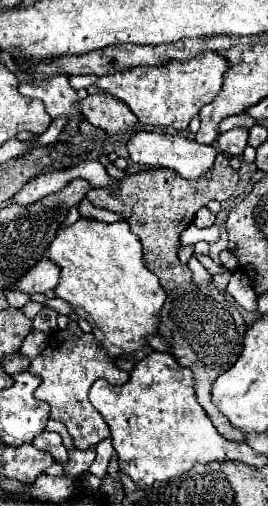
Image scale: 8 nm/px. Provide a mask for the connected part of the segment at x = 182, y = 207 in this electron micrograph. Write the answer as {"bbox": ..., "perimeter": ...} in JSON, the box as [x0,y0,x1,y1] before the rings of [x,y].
{"bbox":[86,152,246,444],"perimeter":[[[220,152],[214,160],[214,166],[196,180],[180,178],[170,168],[152,168],[124,176],[122,180],[118,180],[116,190],[92,188],[86,198],[98,208],[120,214],[132,226],[132,232],[140,236],[144,248],[144,264],[158,276],[160,286],[168,296],[160,310],[158,332],[170,344],[170,354],[176,358],[176,362],[192,370],[196,400],[210,416],[218,434],[222,434],[230,442],[240,444],[244,442],[244,432],[232,426],[228,418],[214,406],[210,392],[214,380],[222,372],[226,372],[240,356],[242,338],[246,332],[244,318],[238,312],[238,306],[222,290],[218,290],[212,280],[194,284],[192,276],[188,276],[188,266],[178,260],[180,232],[194,222],[196,212],[210,200],[228,200],[236,190],[236,182],[238,172],[228,166],[228,156]]]}

